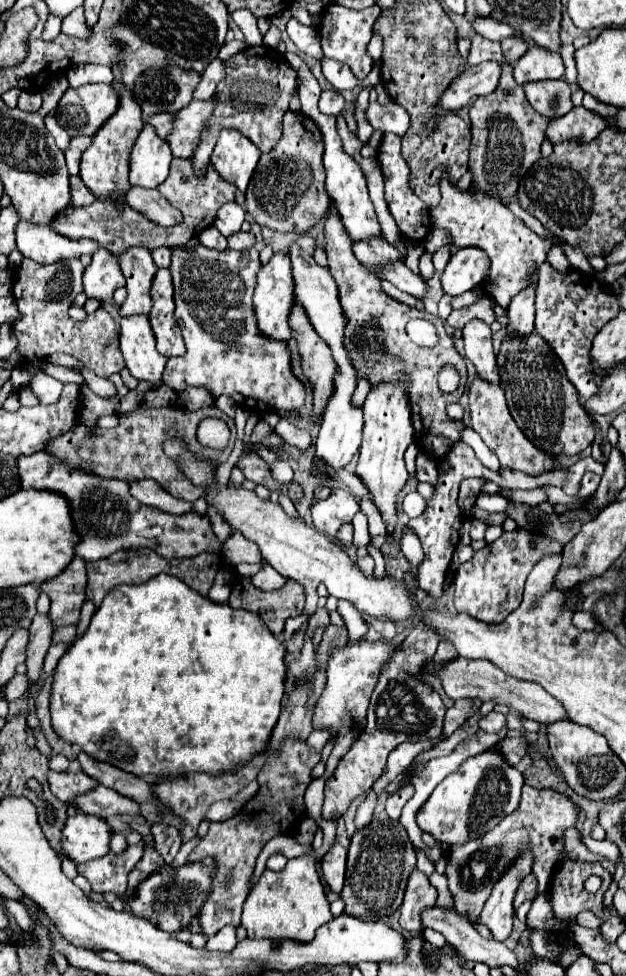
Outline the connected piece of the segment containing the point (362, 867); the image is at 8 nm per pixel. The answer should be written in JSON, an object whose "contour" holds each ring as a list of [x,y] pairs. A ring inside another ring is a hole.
{"contour":[[[373,819],[369,827],[355,831],[347,855],[345,887],[341,891],[341,899],[345,901],[345,913],[363,919],[379,919],[395,913],[403,903],[405,885],[413,867],[415,847],[399,823],[381,823]]]}

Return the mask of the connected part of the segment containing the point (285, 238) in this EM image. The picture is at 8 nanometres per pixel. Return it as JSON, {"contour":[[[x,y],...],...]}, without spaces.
{"contour":[[[262,227],[261,233],[264,243],[273,247],[274,254],[277,253],[277,251],[287,251],[290,246],[290,239],[297,239],[296,234],[283,234],[282,232],[273,231],[266,227]]]}

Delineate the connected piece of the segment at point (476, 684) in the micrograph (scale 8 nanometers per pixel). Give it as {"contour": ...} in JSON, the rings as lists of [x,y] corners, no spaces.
{"contour":[[[455,657],[443,665],[435,665],[433,659],[429,659],[423,665],[425,673],[437,673],[447,697],[451,697],[453,701],[457,699],[481,699],[481,701],[493,701],[493,703],[503,703],[511,709],[517,709],[525,719],[533,719],[543,723],[545,727],[567,719],[567,711],[563,705],[559,705],[559,701],[551,695],[547,695],[547,691],[543,691],[543,687],[539,687],[537,683],[529,683],[529,681],[519,681],[515,677],[505,675],[499,667],[495,667],[493,663],[487,663],[483,659],[463,659],[463,657]]]}

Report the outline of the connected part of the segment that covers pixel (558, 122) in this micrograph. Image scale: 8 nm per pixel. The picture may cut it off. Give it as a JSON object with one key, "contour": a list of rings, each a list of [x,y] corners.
{"contour":[[[573,107],[567,115],[563,115],[559,119],[551,119],[551,123],[547,127],[547,139],[553,143],[565,141],[565,139],[591,141],[605,127],[607,127],[607,121],[599,113],[589,111],[585,107]]]}

